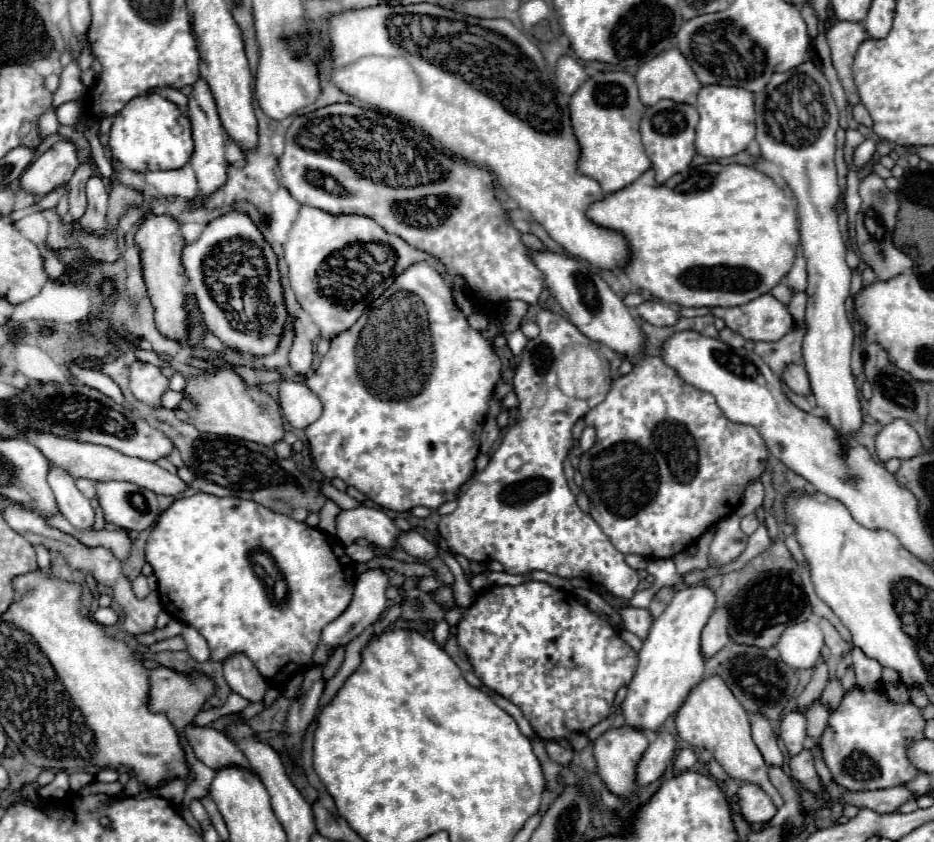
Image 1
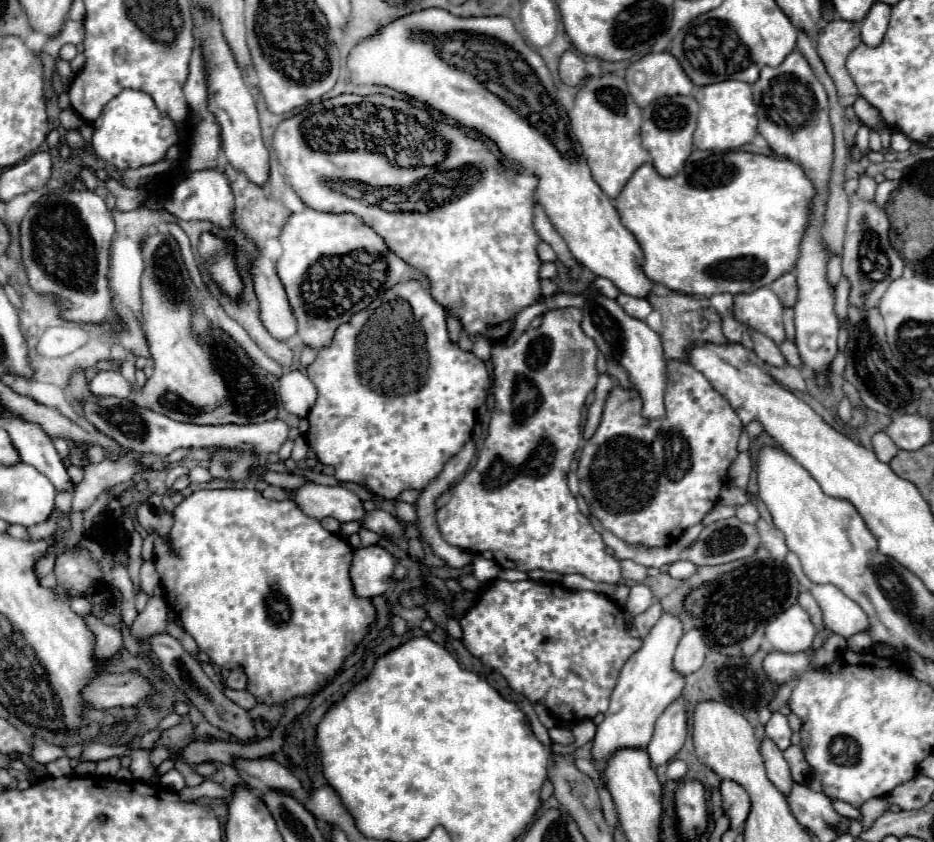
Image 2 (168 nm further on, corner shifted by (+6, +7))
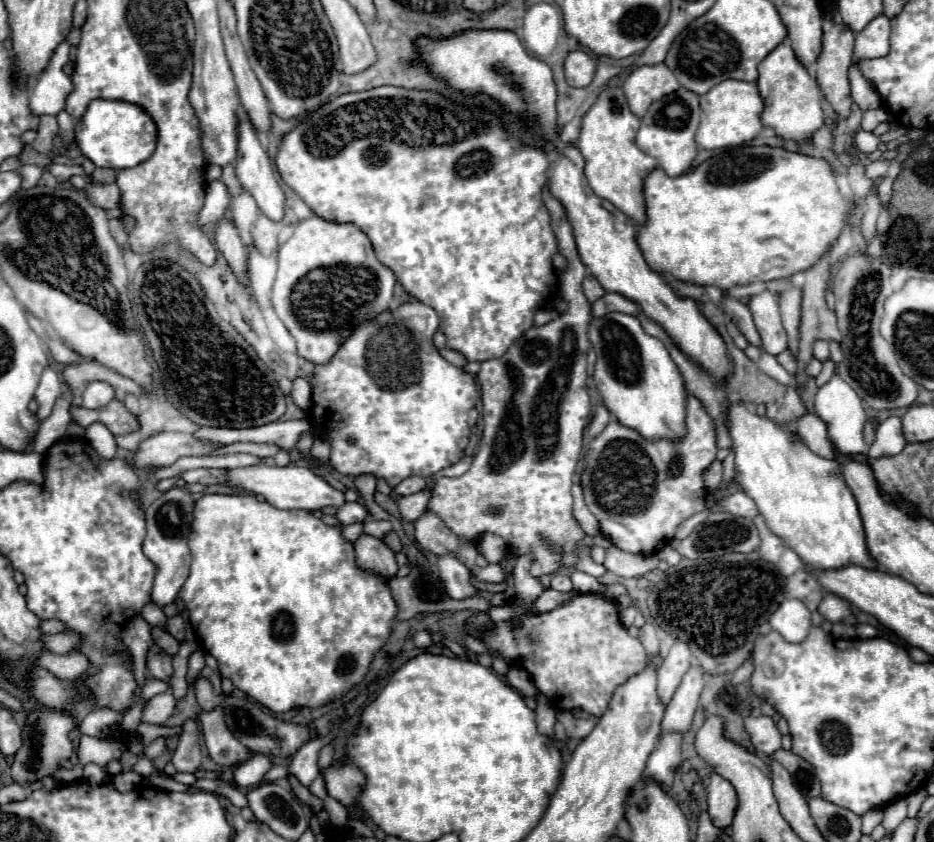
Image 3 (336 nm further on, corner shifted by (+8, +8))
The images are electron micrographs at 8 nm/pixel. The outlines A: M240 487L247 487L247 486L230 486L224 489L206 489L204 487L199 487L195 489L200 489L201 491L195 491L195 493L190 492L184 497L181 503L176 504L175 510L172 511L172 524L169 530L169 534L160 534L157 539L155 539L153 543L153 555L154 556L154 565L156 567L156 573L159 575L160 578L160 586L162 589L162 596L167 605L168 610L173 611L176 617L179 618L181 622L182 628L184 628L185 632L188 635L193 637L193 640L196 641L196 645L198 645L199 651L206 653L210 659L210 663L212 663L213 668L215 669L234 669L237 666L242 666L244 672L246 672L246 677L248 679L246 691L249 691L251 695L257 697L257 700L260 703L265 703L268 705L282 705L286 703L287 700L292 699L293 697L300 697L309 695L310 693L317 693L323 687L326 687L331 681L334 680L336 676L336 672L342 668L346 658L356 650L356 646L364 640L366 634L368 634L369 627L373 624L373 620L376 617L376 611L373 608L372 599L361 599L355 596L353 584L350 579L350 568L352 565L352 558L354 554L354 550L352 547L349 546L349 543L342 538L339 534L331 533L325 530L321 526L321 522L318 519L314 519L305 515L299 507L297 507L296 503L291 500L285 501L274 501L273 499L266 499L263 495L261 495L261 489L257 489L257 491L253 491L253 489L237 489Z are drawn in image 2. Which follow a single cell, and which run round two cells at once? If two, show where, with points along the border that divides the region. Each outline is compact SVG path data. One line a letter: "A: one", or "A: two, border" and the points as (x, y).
A: one

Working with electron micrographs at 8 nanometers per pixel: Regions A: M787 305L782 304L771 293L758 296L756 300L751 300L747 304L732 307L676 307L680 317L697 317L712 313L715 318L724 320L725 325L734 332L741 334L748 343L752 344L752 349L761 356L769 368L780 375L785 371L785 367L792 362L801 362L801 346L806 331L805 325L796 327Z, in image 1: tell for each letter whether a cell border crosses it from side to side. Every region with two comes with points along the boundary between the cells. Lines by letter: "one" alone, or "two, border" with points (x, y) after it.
A: two, border (795, 327), (779, 339), (771, 341), (759, 340), (752, 344)

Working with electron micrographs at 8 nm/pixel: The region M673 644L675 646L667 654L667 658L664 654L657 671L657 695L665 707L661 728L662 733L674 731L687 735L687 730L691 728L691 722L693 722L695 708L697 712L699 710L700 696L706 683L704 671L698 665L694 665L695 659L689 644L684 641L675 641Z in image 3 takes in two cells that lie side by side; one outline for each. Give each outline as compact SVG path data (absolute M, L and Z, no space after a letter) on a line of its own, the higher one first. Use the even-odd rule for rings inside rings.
M675 641L673 644L675 646L667 654L667 658L664 654L657 671L657 695L664 707L672 700L683 675L688 672L690 667L694 666L695 662L689 644L684 641Z
M698 665L690 667L665 707L661 721L662 733L674 731L688 734L695 708L697 712L699 710L700 696L705 685L704 671Z

